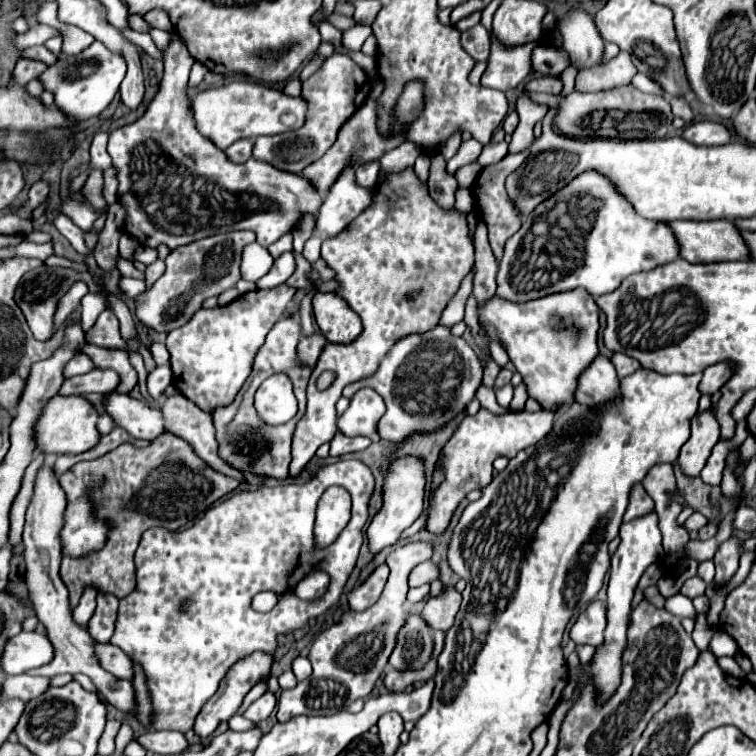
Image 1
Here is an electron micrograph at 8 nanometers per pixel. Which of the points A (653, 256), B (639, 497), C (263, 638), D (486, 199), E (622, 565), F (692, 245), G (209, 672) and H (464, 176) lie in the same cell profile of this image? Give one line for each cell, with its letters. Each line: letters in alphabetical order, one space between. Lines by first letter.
A
B
C G
D
E
F
H

